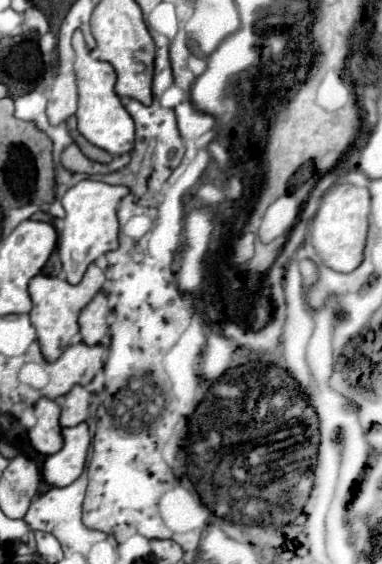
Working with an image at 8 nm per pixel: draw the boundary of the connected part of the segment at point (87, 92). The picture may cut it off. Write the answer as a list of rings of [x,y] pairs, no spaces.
[[[75,32],[73,36],[73,50],[77,54],[75,58],[75,74],[77,74],[77,88],[79,88],[79,108],[77,108],[77,130],[95,146],[107,150],[109,154],[113,156],[121,156],[125,152],[131,152],[133,150],[133,142],[135,142],[135,126],[133,126],[133,118],[131,114],[125,110],[125,106],[121,104],[121,98],[115,94],[113,86],[115,86],[115,70],[109,62],[101,62],[101,60],[95,60],[91,58],[87,46],[85,46],[85,40],[83,40],[83,34],[81,32]]]

